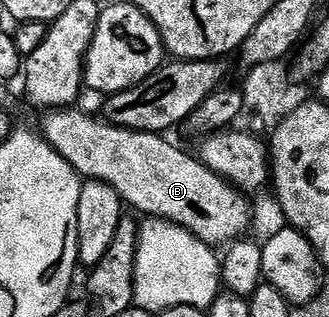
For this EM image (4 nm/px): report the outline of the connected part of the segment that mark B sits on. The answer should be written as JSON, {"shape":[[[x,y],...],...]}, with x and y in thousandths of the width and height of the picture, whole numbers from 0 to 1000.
{"shape":[[[158,344],[134,375],[128,423],[143,451],[258,568],[292,568],[334,584],[365,612],[374,637],[429,666],[429,681],[508,691],[562,716],[590,748],[626,770],[690,773],[739,744],[760,716],[760,640],[693,568],[641,539],[593,486],[568,489],[547,464],[508,451],[502,429],[459,413],[398,413],[316,385],[313,372],[277,375],[234,344]]]}

